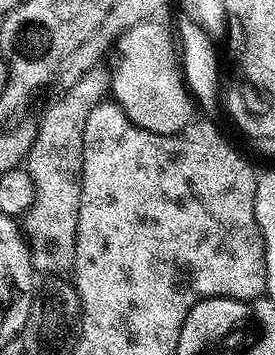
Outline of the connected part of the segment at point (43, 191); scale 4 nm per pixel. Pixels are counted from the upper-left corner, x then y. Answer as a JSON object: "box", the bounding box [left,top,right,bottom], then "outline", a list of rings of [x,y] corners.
{"box":[22,64,112,272],"outline":[[[101,64],[90,68],[90,72],[86,72],[86,76],[82,76],[82,80],[78,80],[78,84],[74,84],[74,88],[63,91],[59,96],[60,99],[45,112],[41,118],[38,118],[36,122],[36,139],[34,144],[30,148],[26,159],[26,169],[28,175],[34,180],[34,186],[36,188],[36,196],[34,204],[30,207],[27,214],[22,218],[22,229],[24,231],[24,237],[28,240],[28,248],[32,251],[32,269],[33,271],[40,272],[40,270],[52,270],[48,272],[60,272],[63,266],[71,267],[73,265],[76,256],[76,229],[78,228],[78,208],[80,207],[80,201],[82,200],[82,136],[86,132],[86,120],[90,120],[90,112],[94,112],[94,108],[98,103],[105,101],[109,97],[110,87],[112,85],[112,75],[109,67]]]}

